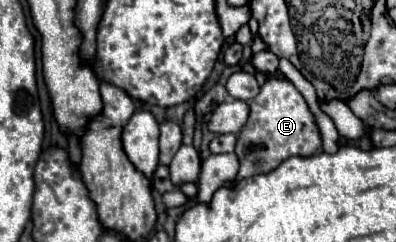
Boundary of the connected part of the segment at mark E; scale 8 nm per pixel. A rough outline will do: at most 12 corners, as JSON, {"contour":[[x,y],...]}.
{"contour":[[268,78],[234,148],[242,178],[322,144],[290,80]]}

